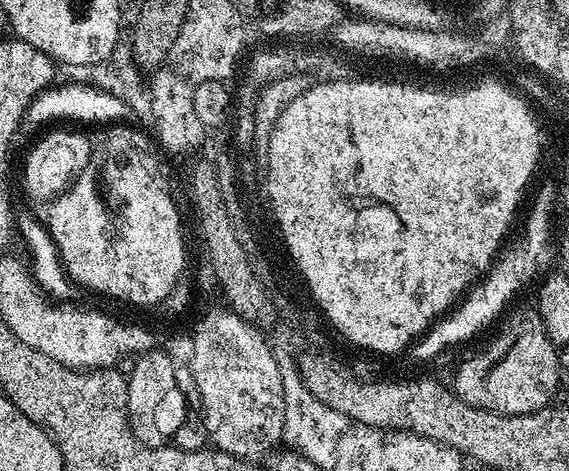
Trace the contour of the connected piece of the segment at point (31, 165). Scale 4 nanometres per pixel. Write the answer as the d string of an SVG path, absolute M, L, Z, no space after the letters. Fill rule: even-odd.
M52 131L29 149L24 159L24 191L32 202L31 214L47 231L52 228L52 211L56 211L56 203L60 203L60 198L71 189L74 181L78 181L82 169L86 169L93 146L93 140L76 131Z

